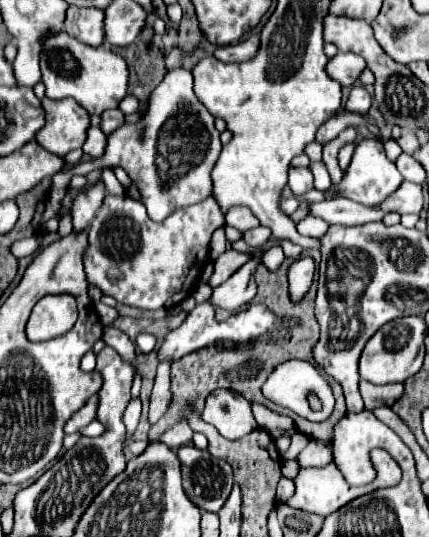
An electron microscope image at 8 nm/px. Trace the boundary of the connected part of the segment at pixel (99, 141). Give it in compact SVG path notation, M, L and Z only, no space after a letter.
M92 126L88 130L88 138L86 138L84 146L82 146L84 154L88 154L90 158L100 158L100 156L104 156L104 148L106 148L104 132L100 132L98 126Z

